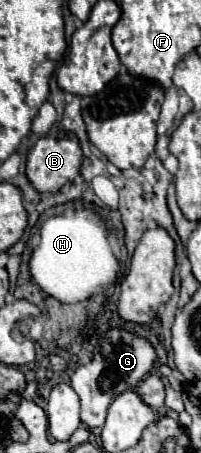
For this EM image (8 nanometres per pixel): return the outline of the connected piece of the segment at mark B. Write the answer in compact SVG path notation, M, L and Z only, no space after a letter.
M41 138L31 148L27 156L27 178L33 184L33 188L41 194L55 194L63 188L63 184L69 184L75 180L81 168L81 148L77 138Z

